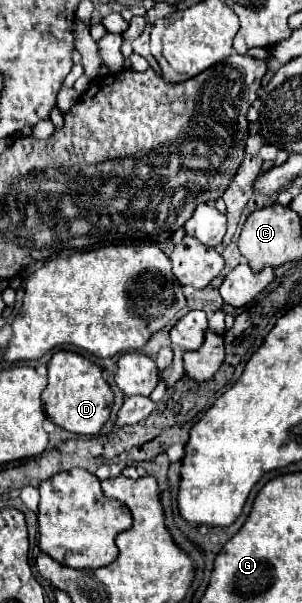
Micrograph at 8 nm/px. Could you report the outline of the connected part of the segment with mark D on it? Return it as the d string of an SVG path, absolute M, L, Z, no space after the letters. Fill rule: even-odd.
M56 351L48 361L48 385L42 391L46 415L58 427L78 433L94 435L110 417L112 389L102 377L102 369L74 351Z

